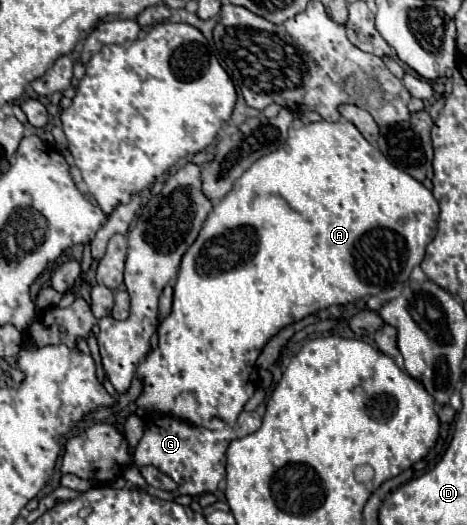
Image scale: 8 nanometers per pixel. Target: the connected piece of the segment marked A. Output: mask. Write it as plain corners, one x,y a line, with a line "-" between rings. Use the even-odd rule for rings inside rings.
312,122
302,128
290,128
288,140
282,150
274,150
260,160
256,160
250,170
236,180
232,192
220,200
220,204
212,210
208,220
204,222
196,242
188,248
188,252
182,258
178,280
174,284
174,306
172,314
160,324
158,328
158,348
152,350
146,360
138,366
138,376
144,382
144,394
136,400
138,406
138,416
144,412
160,412
160,414
170,414
180,420
186,420
196,426
210,426
212,416
226,420
228,424
238,420
238,414
242,412
244,404
248,398
254,394
256,384
258,384
258,372
256,372
256,358
262,352
264,344
284,326
302,320
308,314
314,314
316,310
328,308
332,304
350,304
354,300
360,300
364,296
376,296
394,284
404,284
412,272
414,266
418,266
424,258
426,244
434,238
436,228
438,228
438,202
432,196
432,192
420,184
416,178
406,174
404,170
392,166
386,156
372,146
360,132
358,128
348,122
-
300,202
300,212
294,210
294,204

